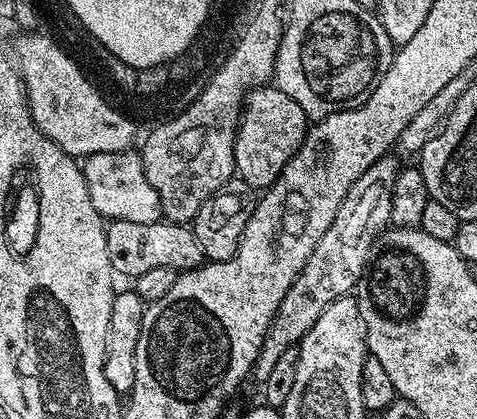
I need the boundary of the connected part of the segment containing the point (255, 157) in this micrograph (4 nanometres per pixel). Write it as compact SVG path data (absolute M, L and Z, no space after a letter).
M276 85L259 86L248 93L235 137L236 176L253 191L265 191L279 177L284 165L307 138L309 118L289 95Z

